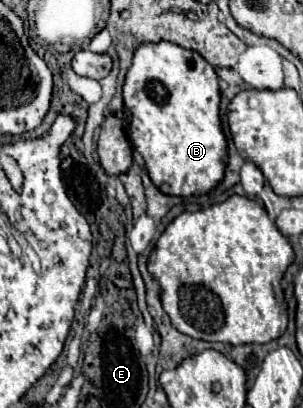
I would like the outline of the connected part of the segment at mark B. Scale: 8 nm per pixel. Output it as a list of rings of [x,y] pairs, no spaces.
[[[170,42],[142,44],[134,52],[124,82],[124,104],[130,112],[130,140],[142,154],[154,186],[168,196],[194,196],[214,190],[226,172],[226,136],[220,122],[220,86],[214,68],[198,54]]]

